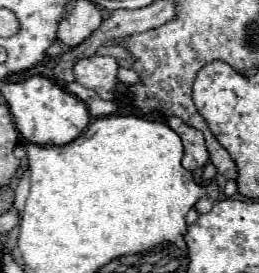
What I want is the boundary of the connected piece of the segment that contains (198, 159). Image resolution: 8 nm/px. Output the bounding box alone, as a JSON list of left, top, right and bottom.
[165,117,209,171]

